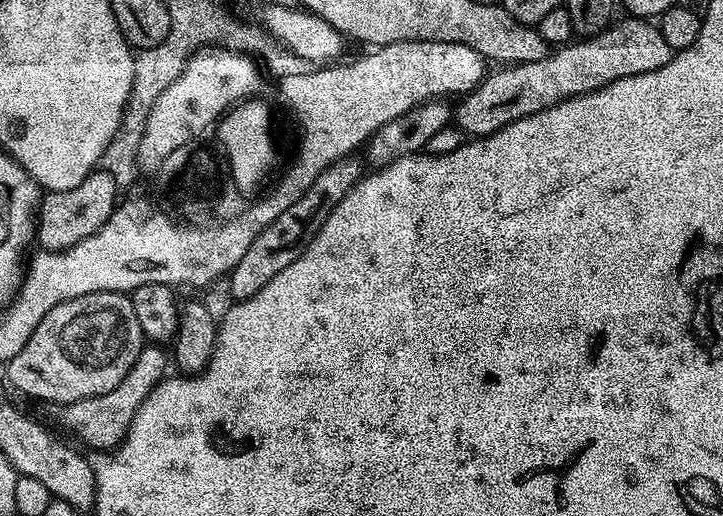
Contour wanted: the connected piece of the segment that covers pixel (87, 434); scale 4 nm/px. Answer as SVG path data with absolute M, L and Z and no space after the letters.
M145 346L141 348L134 366L130 366L126 378L122 378L122 382L118 382L114 390L106 394L98 394L94 398L79 400L63 409L65 422L80 435L84 443L89 444L92 448L104 448L100 450L112 450L123 444L134 414L138 414L138 406L142 406L150 390L154 390L154 386L158 386L161 380L169 375L169 353L167 356L160 348L163 347Z

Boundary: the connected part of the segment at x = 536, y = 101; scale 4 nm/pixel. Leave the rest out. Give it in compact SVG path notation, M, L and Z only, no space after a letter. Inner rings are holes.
M623 19L609 24L608 29L597 36L580 38L549 51L538 62L510 64L497 67L497 72L489 71L476 89L467 93L454 108L455 127L468 138L489 136L510 126L510 122L518 122L518 118L605 88L610 82L618 82L618 78L650 74L672 60L674 49L662 38L659 27L651 19Z

